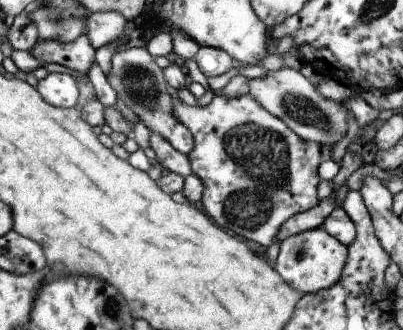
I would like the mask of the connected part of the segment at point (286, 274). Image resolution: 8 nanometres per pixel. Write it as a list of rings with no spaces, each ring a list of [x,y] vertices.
[[[320,226],[281,241],[274,269],[290,287],[305,294],[316,294],[339,282],[346,262],[347,247]]]

